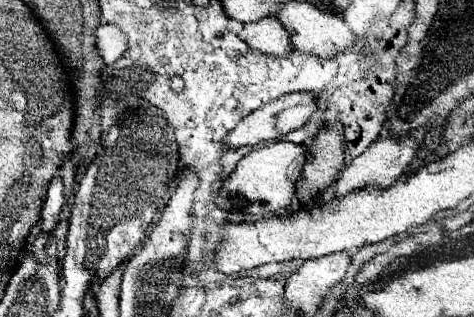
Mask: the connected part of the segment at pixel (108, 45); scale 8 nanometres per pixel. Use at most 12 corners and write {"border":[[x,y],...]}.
{"border":[[113,24],[97,28],[97,48],[105,64],[127,50],[127,36]]}

